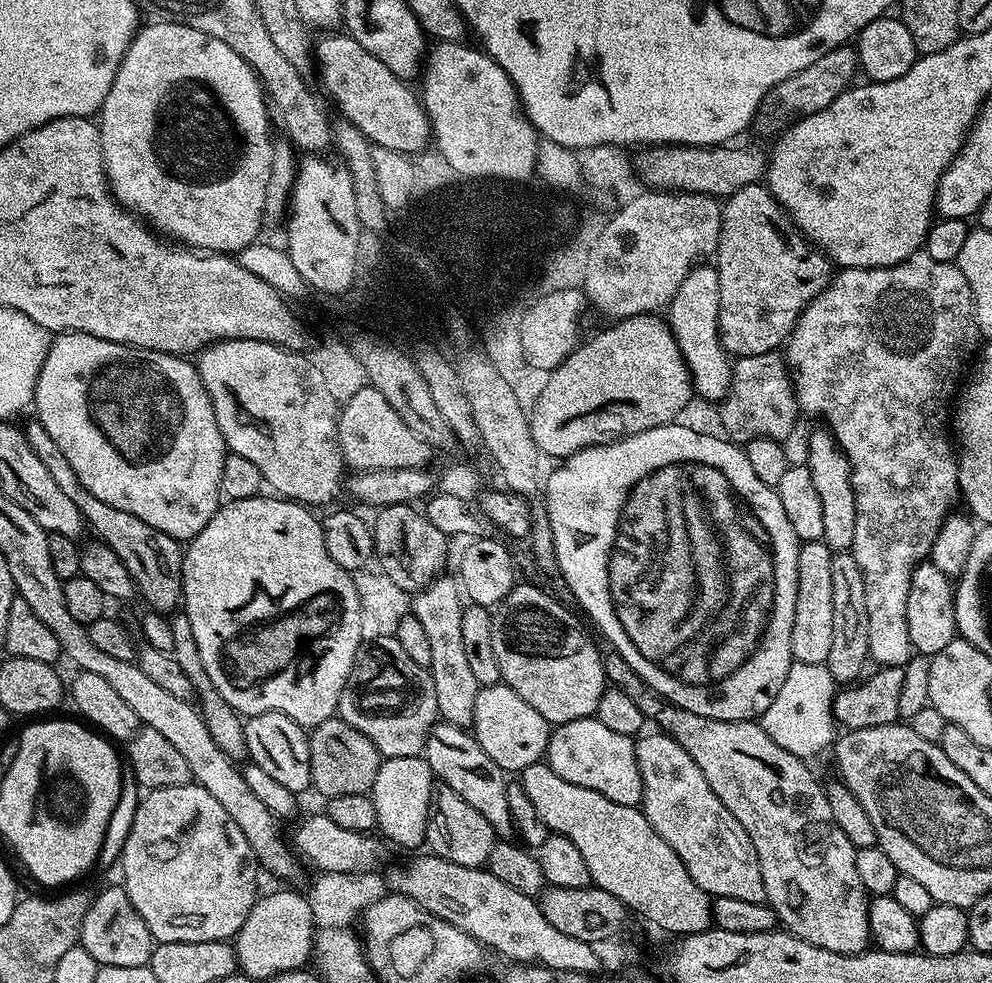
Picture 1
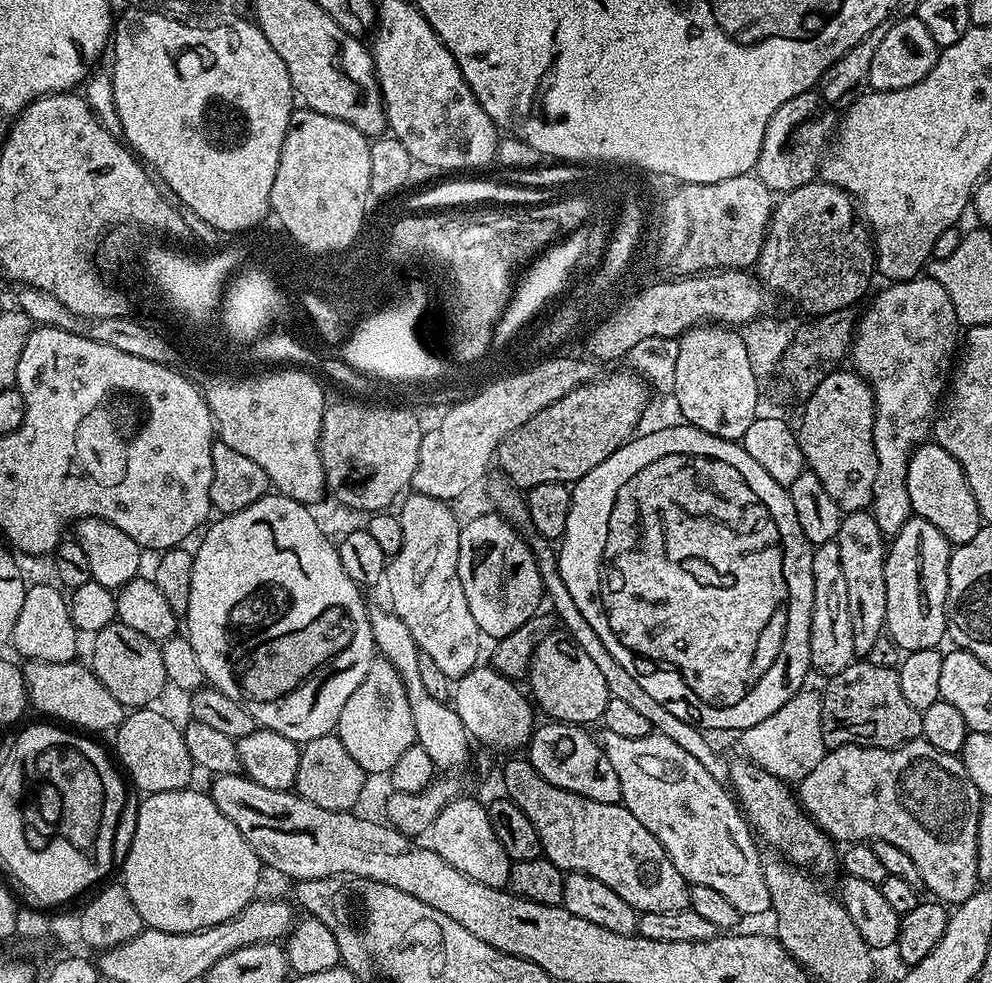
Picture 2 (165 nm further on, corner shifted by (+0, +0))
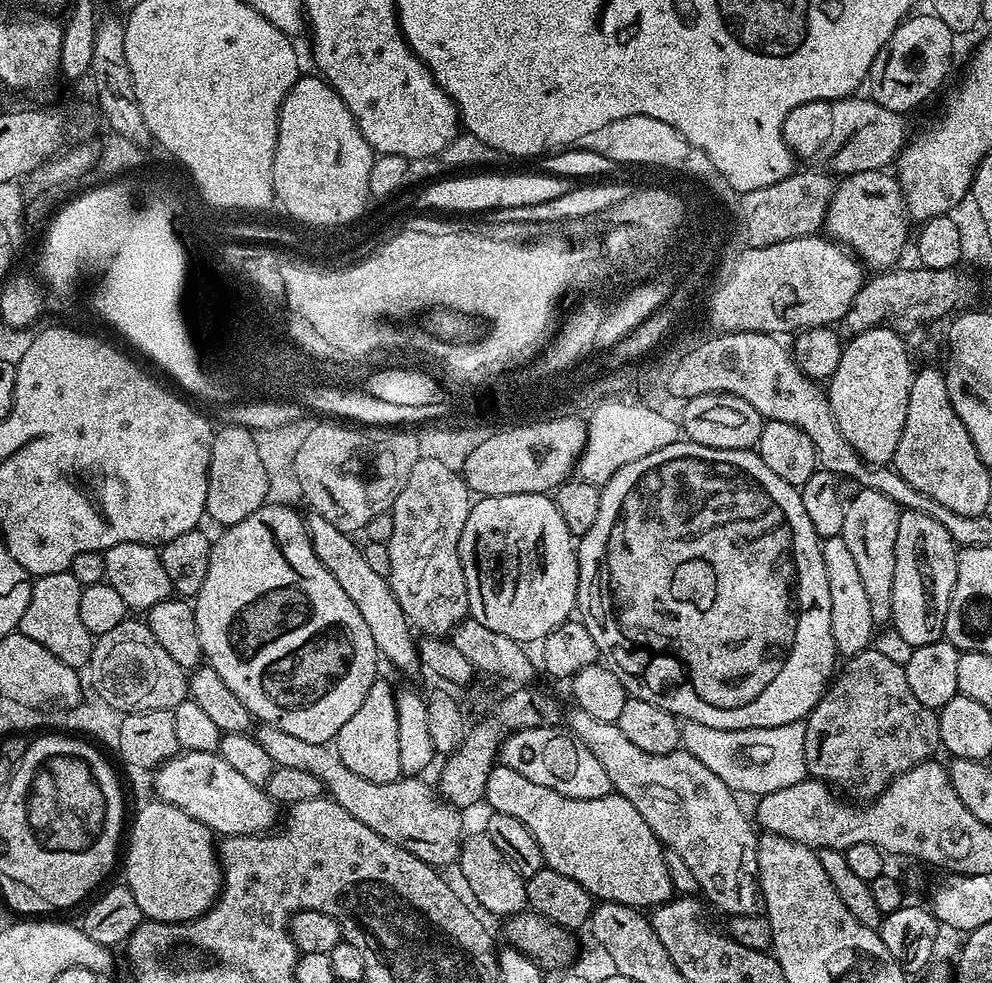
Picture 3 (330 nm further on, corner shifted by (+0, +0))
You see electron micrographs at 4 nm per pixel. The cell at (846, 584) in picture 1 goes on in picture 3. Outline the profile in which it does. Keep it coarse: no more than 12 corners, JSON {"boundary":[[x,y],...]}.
{"boundary":[[860,488],[839,536],[877,626],[892,618],[901,509]]}

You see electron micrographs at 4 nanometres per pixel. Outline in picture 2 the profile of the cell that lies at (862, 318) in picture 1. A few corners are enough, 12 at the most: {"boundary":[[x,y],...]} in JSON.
{"boundary":[[927,275],[867,301],[851,367],[872,385],[891,538],[913,515],[912,449],[958,352],[950,294]]}

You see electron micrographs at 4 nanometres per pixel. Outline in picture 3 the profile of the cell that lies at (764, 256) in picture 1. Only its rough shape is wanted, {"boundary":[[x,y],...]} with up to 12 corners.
{"boundary":[[888,170],[835,185],[824,228],[865,269],[910,244],[904,192]]}

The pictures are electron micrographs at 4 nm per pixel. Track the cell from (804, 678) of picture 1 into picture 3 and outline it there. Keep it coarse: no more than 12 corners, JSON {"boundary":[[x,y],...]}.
{"boundary":[[688,722],[683,751],[752,798],[808,776],[801,722]]}

